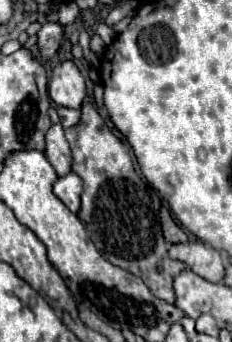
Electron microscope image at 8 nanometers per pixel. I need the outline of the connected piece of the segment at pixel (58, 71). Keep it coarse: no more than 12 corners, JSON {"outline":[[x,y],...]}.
{"outline":[[72,60],[52,70],[48,94],[58,106],[82,106],[84,76]]}

